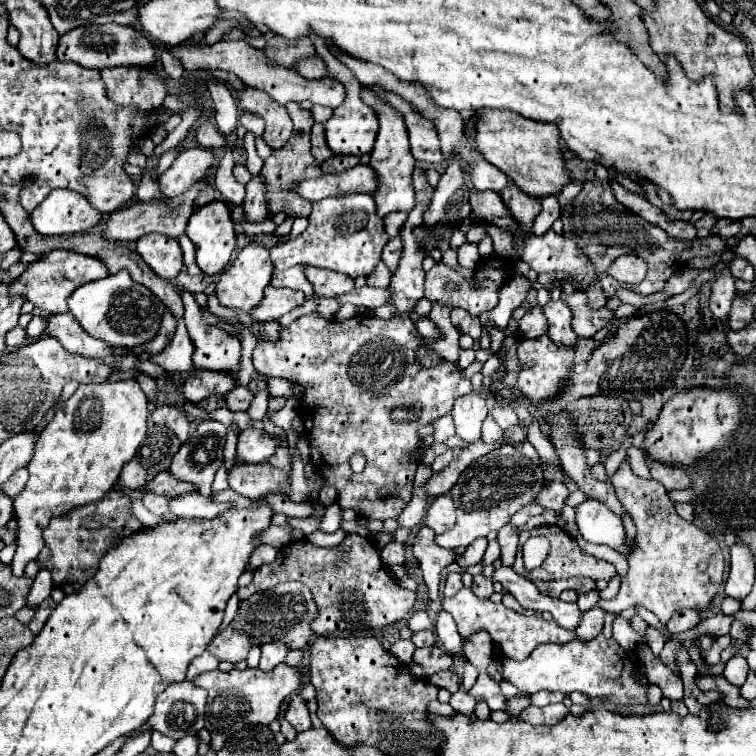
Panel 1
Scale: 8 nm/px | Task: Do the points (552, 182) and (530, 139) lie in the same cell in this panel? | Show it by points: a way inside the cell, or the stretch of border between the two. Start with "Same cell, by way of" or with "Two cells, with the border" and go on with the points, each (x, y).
Same cell, by way of (539, 171)

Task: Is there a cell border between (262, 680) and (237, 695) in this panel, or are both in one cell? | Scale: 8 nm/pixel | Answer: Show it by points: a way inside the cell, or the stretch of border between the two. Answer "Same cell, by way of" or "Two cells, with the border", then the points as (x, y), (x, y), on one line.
Same cell, by way of (248, 689)

